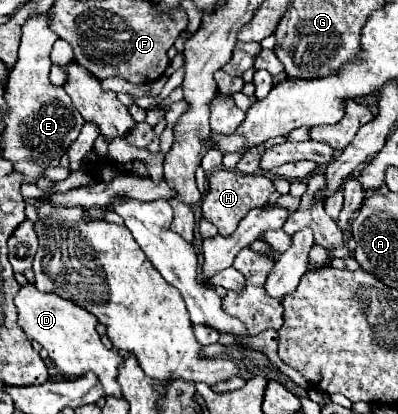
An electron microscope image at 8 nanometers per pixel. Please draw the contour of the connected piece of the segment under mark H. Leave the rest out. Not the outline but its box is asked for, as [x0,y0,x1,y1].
[202,168,274,236]

